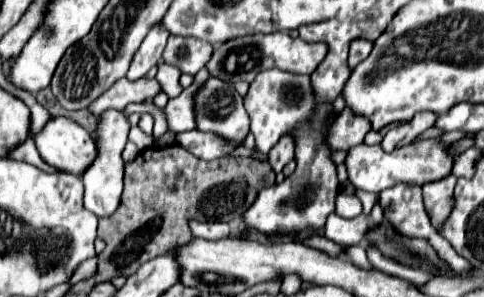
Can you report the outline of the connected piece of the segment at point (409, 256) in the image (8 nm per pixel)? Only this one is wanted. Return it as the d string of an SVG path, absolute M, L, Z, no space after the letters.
M389 221L373 225L365 233L365 241L377 247L383 253L383 257L393 259L401 265L417 267L437 277L449 277L451 273L451 267L445 265L441 257L437 257L437 251L433 249L433 245L429 245L429 241L417 237L401 237L401 233L397 233L397 229L389 225Z

